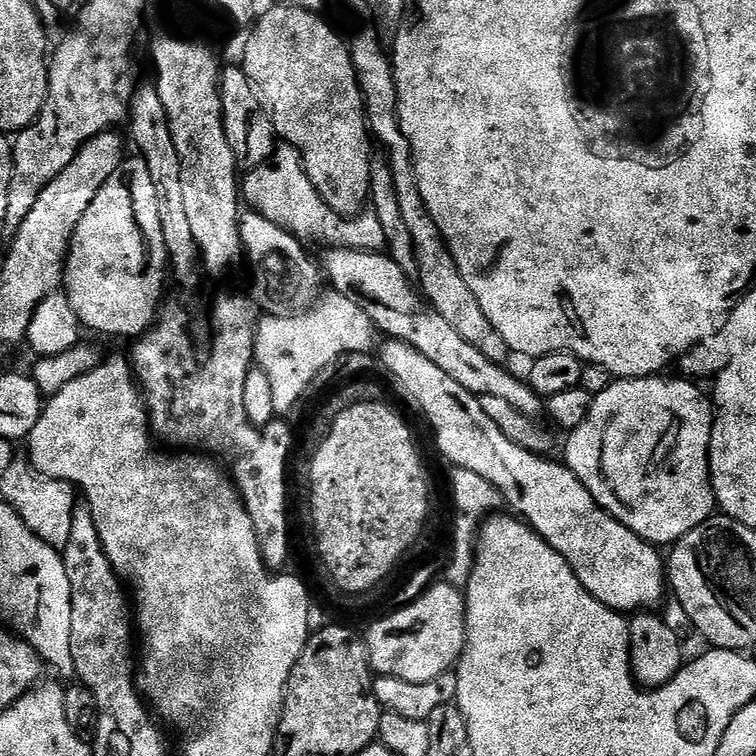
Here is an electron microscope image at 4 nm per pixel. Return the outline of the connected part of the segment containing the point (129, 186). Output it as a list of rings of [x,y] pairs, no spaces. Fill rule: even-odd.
[[[136,154],[133,155],[133,160],[132,157],[124,159],[118,166],[118,170],[114,170],[114,174],[110,174],[110,178],[102,186],[102,190],[98,190],[98,194],[94,194],[94,202],[90,202],[86,214],[82,214],[82,222],[78,222],[78,226],[72,236],[72,245],[68,248],[68,261],[64,263],[63,287],[66,289],[66,295],[70,306],[74,310],[74,314],[78,314],[81,325],[87,331],[89,328],[90,331],[101,332],[104,336],[116,336],[119,332],[136,332],[135,334],[138,334],[145,328],[151,327],[156,320],[154,305],[157,304],[164,294],[164,268],[166,272],[165,260],[167,255],[166,242],[162,238],[162,221],[158,218],[158,202],[152,189],[148,167],[143,158]]]

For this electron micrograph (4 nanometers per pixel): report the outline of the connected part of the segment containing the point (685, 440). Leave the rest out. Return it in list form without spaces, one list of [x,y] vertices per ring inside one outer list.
[[[668,374],[643,376],[637,380],[613,379],[609,388],[602,390],[602,394],[598,394],[592,398],[590,414],[586,414],[586,422],[582,422],[582,426],[578,426],[574,433],[576,448],[580,451],[580,457],[577,458],[576,464],[574,463],[574,471],[578,479],[588,487],[590,494],[596,499],[598,506],[602,510],[609,512],[615,520],[622,522],[622,526],[634,530],[634,534],[638,534],[647,544],[653,546],[661,546],[660,544],[671,546],[675,544],[677,540],[680,540],[686,534],[690,534],[690,530],[694,530],[698,525],[712,519],[714,513],[717,511],[716,495],[712,489],[710,466],[708,465],[714,405],[706,395],[706,392],[700,389],[703,387],[699,383],[687,378],[679,379],[671,380]]]

